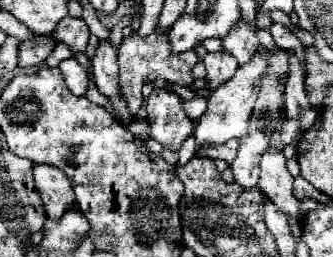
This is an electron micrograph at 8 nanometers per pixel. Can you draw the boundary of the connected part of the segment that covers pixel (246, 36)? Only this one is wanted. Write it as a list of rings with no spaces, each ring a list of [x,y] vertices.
[[[240,18],[238,26],[234,26],[234,30],[230,30],[230,34],[226,34],[222,44],[226,50],[230,50],[234,54],[234,58],[240,64],[246,64],[252,58],[252,54],[260,42],[256,38],[256,30],[252,30],[252,26],[244,18]]]

